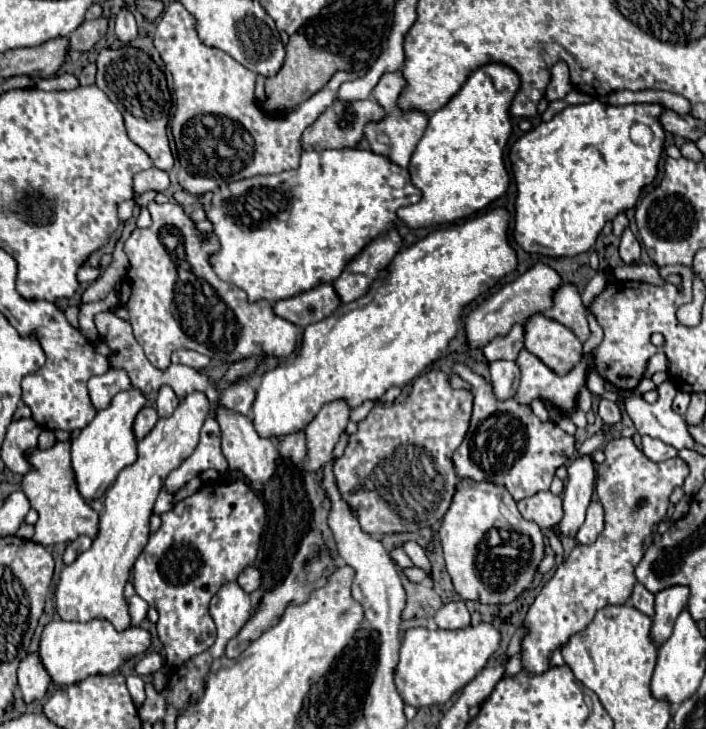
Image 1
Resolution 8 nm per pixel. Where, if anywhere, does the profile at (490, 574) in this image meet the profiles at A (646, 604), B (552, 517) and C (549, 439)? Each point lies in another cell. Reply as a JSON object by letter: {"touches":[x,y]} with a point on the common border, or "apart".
{"A":"apart","B":{"touches":[527,519]},"C":{"touches":[492,482]}}

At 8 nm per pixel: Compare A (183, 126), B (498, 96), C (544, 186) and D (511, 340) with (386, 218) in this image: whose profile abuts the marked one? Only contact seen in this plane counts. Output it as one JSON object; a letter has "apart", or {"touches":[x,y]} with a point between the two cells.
{"A":{"touches":[261,174]},"B":{"touches":[400,208]},"C":"apart","D":"apart"}

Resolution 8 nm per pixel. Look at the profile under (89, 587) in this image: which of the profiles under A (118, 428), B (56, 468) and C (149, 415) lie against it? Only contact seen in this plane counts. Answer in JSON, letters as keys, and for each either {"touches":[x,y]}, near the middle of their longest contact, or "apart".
{"A":{"touches":[123,468]},"B":{"touches":[98,526]},"C":{"touches":[149,431]}}

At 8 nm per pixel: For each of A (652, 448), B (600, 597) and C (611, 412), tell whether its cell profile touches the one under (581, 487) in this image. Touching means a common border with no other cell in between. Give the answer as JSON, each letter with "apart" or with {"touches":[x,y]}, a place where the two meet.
{"A":"apart","B":{"touches":[594,481]},"C":"apart"}

